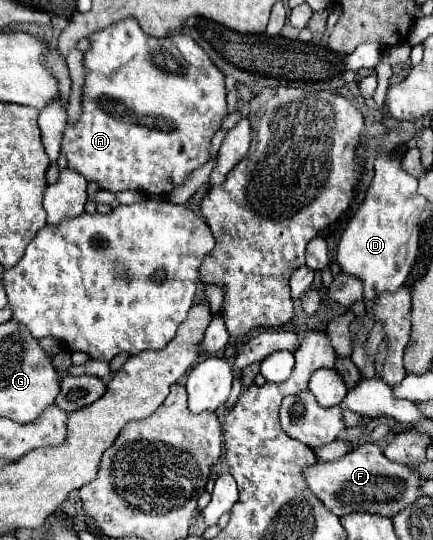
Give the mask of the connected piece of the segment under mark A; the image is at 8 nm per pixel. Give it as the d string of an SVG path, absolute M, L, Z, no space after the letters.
M123 19L111 27L105 27L89 37L91 47L83 55L84 85L83 85L83 109L81 117L77 123L67 121L67 127L63 131L63 143L61 143L61 153L65 155L69 169L83 175L89 183L97 183L99 189L119 193L119 191L141 191L145 195L167 195L173 187L181 185L187 175L195 169L199 169L203 163L209 161L209 145L213 133L219 129L221 119L227 115L227 101L225 101L225 75L211 63L209 55L187 35L175 35L175 37L149 37L143 33L139 23L135 19Z

